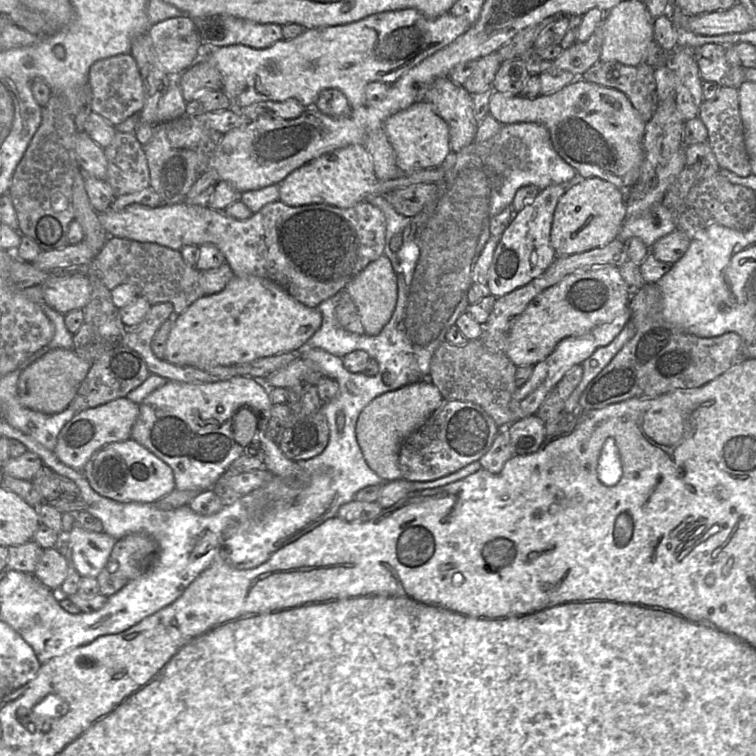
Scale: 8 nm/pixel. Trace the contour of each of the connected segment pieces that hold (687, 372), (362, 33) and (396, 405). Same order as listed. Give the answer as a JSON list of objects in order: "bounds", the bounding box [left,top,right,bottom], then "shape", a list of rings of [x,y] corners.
[{"bounds":[578,283,747,410],"shape":[[[657,283],[643,284],[630,298],[629,311],[629,322],[635,328],[634,336],[588,384],[579,398],[578,410],[597,410],[631,398],[649,399],[676,390],[697,388],[747,359],[743,340],[737,333],[705,338],[669,325],[662,316],[662,295]]]},{"bounds":[204,8,470,111],"shape":[[[408,8],[373,14],[348,24],[306,29],[294,39],[282,39],[265,49],[241,44],[216,48],[207,54],[204,61],[221,73],[221,91],[229,99],[231,110],[239,111],[260,101],[281,102],[289,99],[296,99],[305,108],[310,108],[315,106],[319,94],[330,88],[342,91],[351,109],[354,109],[365,105],[367,84],[374,81],[393,84],[422,61],[451,44],[470,26],[466,19],[453,16],[450,12],[437,18],[428,18],[414,8]]]},{"bounds":[356,381,443,482],"shape":[[[430,381],[405,385],[375,398],[359,414],[356,438],[367,465],[385,482],[402,479],[399,450],[406,437],[419,429],[443,402]]]}]

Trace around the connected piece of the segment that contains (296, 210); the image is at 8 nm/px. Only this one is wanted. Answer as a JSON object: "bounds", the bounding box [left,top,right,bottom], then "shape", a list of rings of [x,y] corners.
{"bounds":[98,200,385,308],"shape":[[[278,200],[267,204],[245,220],[235,219],[224,211],[209,206],[190,205],[185,202],[163,204],[156,208],[131,204],[118,211],[109,208],[98,213],[98,218],[109,237],[150,242],[179,251],[187,245],[213,244],[222,252],[225,263],[235,275],[266,278],[279,285],[296,301],[310,308],[317,308],[321,302],[345,289],[371,262],[383,256],[385,249],[385,216],[379,208],[366,201],[352,207],[340,208],[325,203],[293,207]]]}

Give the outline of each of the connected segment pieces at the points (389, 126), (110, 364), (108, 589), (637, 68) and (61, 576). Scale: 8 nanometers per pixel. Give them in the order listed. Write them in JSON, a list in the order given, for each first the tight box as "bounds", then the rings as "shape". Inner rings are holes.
[{"bounds":[382,101,452,173],"shape":[[[418,101],[393,114],[384,122],[382,128],[394,149],[396,164],[401,173],[440,167],[452,154],[447,123],[425,101]]]},{"bounds":[70,345,150,413],"shape":[[[119,345],[92,363],[86,378],[70,403],[70,407],[79,413],[126,397],[130,391],[141,385],[149,375],[150,372],[141,355],[129,347]]]},{"bounds":[97,533,157,597],"shape":[[[133,533],[118,539],[106,565],[97,576],[99,594],[109,597],[122,589],[128,582],[145,574],[153,565],[157,551],[156,541],[147,534]]]},{"bounds":[581,61,658,122],"shape":[[[598,61],[581,79],[624,93],[645,122],[652,118],[658,108],[654,68],[647,63],[629,66]]]},{"bounds":[34,548,69,589],"shape":[[[55,548],[44,549],[37,563],[34,576],[49,589],[60,588],[67,578],[69,564],[63,554]]]}]

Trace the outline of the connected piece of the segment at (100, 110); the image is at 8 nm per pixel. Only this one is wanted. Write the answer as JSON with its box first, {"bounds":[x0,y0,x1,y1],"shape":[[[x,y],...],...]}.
{"bounds":[89,54,144,126],"shape":[[[121,54],[94,63],[89,70],[89,85],[92,91],[91,112],[99,114],[113,126],[120,124],[130,116],[139,114],[144,106],[144,90],[136,60],[128,54]]]}

